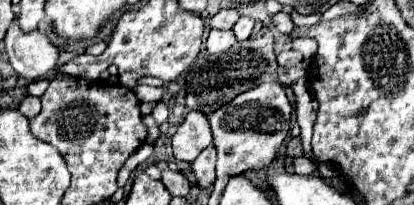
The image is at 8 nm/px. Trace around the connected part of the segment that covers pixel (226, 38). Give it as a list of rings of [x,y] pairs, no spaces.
[[[211,29],[205,45],[207,45],[207,51],[209,53],[223,53],[223,51],[231,49],[231,45],[235,41],[237,39],[235,39],[233,31],[217,31],[217,29]]]

